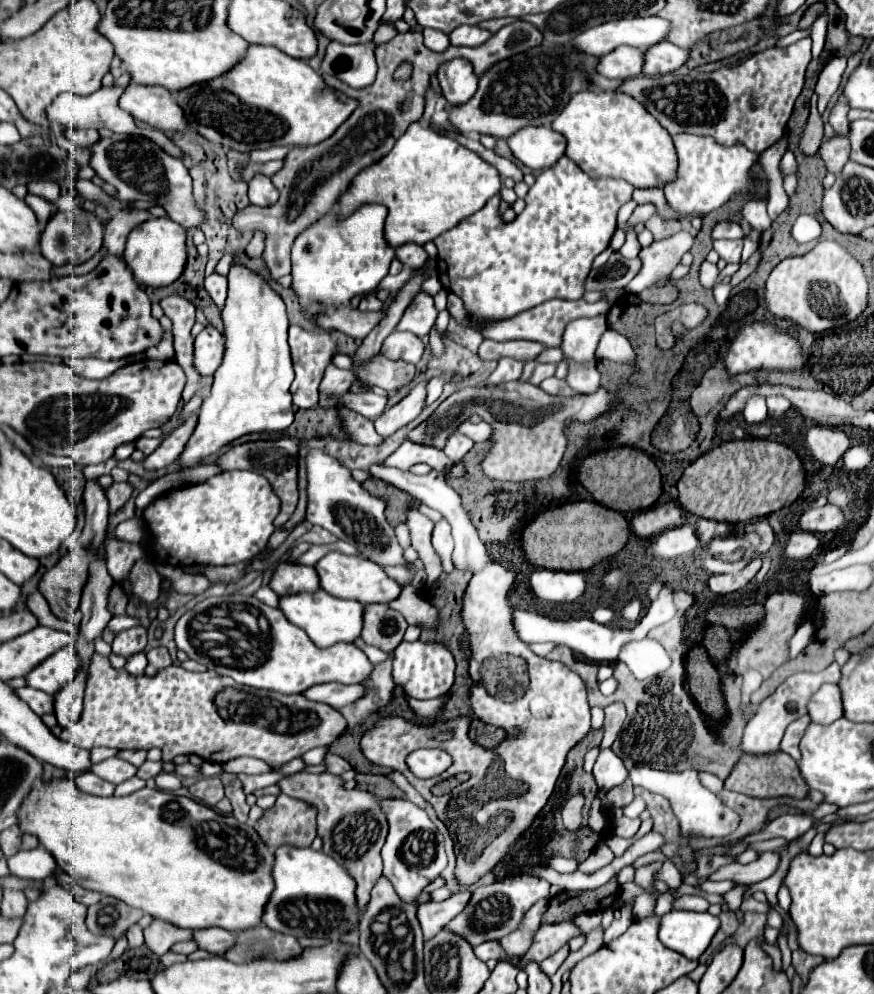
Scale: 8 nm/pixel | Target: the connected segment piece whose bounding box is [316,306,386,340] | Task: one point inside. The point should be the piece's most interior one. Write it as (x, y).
(355, 323)

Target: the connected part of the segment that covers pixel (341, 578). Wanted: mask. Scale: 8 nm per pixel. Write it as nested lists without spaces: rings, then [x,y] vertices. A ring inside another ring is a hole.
[[[340,552],[326,554],[318,564],[316,564],[318,576],[320,576],[320,586],[336,596],[336,598],[348,598],[348,600],[358,600],[362,604],[388,604],[400,596],[400,584],[394,582],[378,564],[362,558],[362,556],[346,556]]]

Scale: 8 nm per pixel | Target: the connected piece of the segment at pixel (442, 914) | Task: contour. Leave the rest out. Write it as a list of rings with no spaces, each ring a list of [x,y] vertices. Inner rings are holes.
[[[456,892],[444,902],[426,902],[418,906],[418,920],[422,924],[424,938],[432,938],[442,926],[446,926],[468,902],[470,892]]]

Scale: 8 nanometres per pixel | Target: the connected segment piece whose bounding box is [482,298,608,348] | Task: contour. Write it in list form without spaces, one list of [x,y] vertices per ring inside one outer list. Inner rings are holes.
[[[582,298],[580,300],[548,300],[548,302],[542,302],[540,306],[534,306],[526,312],[520,312],[514,318],[488,324],[482,334],[484,334],[484,338],[492,338],[492,340],[518,340],[518,338],[522,338],[522,340],[536,340],[536,342],[542,342],[546,346],[560,348],[560,338],[564,334],[564,326],[568,326],[568,322],[572,322],[576,318],[594,318],[606,310],[608,310],[606,302],[590,304]]]

